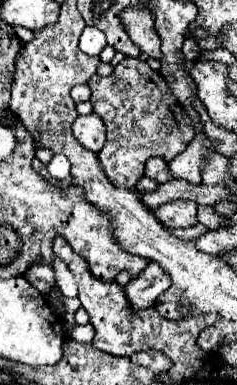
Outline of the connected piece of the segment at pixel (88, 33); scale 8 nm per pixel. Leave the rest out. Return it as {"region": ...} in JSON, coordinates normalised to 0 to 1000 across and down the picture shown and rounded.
{"region":[[[359,68],[342,99],[333,99],[333,125],[342,135],[376,140],[376,145],[418,145],[426,130],[443,125],[443,99],[435,99],[435,83],[409,78],[401,68]]]}

